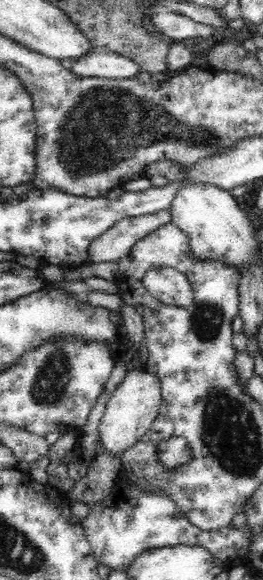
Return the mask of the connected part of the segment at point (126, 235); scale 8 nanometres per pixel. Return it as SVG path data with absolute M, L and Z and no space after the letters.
M170 208L138 217L121 219L104 235L94 239L88 247L88 260L92 263L117 261L125 257L131 247L148 233L170 223Z

